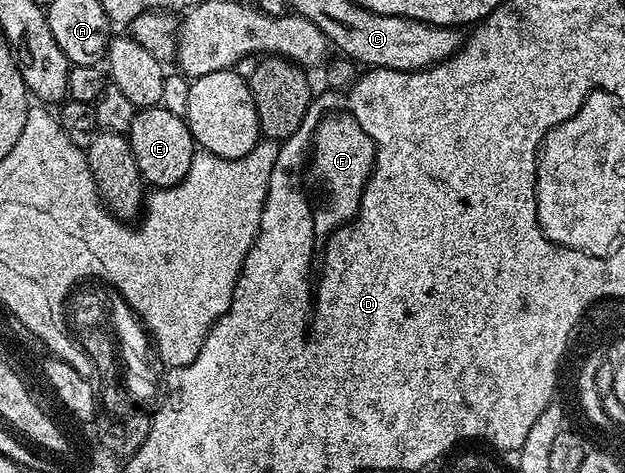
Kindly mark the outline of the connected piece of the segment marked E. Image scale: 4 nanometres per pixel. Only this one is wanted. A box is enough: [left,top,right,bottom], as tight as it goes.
[129,104,197,188]

